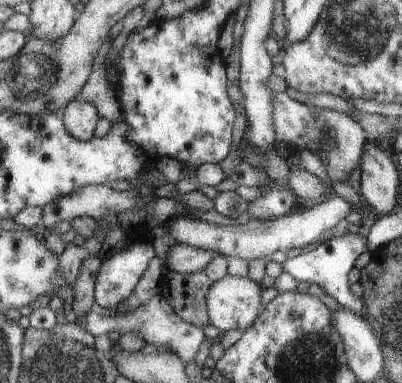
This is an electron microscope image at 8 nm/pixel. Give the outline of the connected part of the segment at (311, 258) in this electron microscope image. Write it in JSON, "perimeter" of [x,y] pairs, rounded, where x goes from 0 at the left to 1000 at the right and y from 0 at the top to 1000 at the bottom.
{"perimeter":[[[910,603],[886,611],[861,606],[851,616],[831,616],[826,624],[779,640],[756,655],[716,663],[699,676],[699,689],[704,692],[704,710],[716,710],[746,736],[764,736],[769,744],[776,736],[791,742],[813,768],[828,773],[846,796],[871,804],[871,812],[903,828],[910,799],[903,799],[900,778],[873,765],[863,718],[881,697],[883,679],[913,653],[915,621],[910,619]]]}

